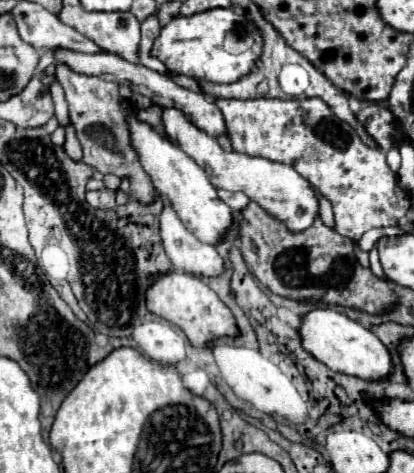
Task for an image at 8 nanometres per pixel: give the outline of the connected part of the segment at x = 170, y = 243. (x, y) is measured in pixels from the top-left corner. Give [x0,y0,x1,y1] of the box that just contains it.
[160,203,224,277]

